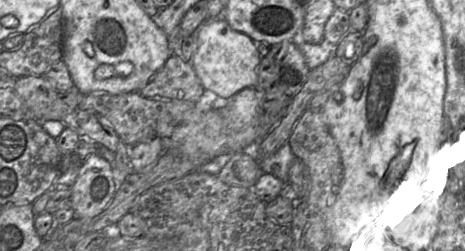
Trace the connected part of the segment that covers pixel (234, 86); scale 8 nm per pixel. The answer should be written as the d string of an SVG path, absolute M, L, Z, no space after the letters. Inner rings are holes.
M221 17L207 19L192 36L195 37L195 52L190 62L205 90L230 98L244 88L255 87L261 56L249 36L232 29Z

